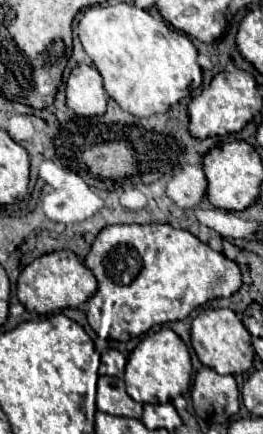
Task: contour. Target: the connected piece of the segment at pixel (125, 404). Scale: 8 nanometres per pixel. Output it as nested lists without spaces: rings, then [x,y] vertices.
[[[99,376],[97,408],[105,414],[127,418],[139,418],[143,412],[143,406],[125,392],[125,382],[117,376]]]

